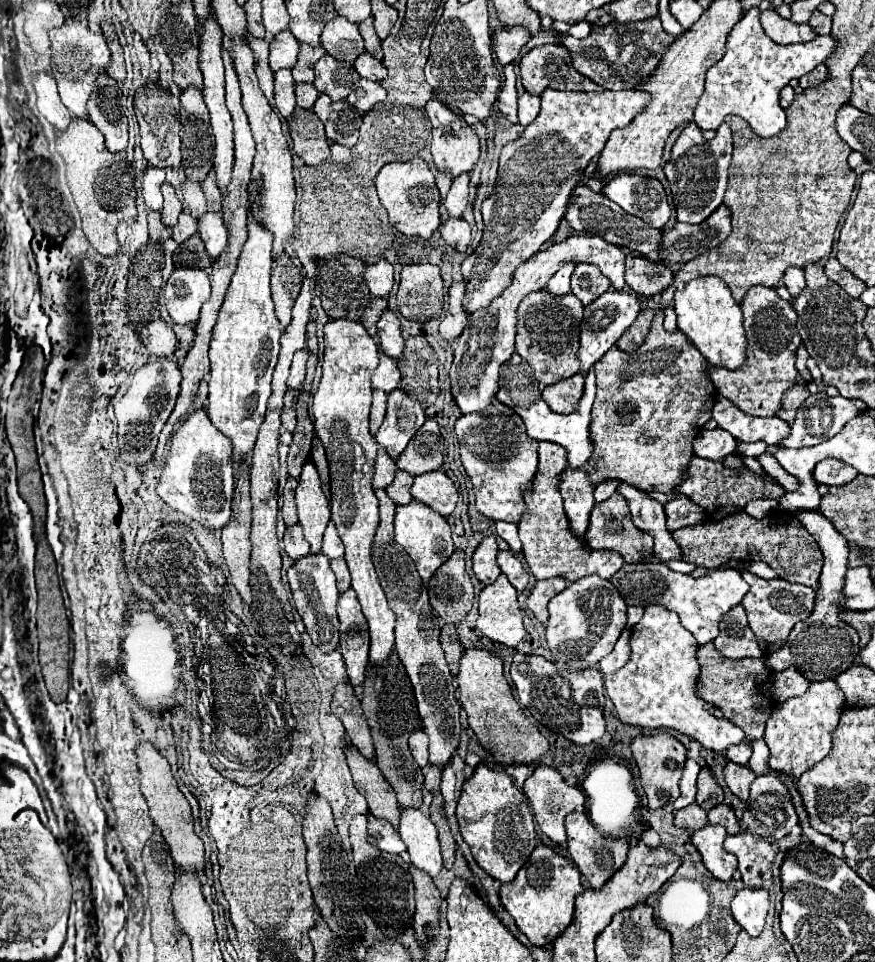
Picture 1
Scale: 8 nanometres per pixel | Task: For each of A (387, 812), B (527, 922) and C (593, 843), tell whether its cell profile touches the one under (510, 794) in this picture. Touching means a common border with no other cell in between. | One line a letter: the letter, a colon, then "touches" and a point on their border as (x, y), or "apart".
A: apart
B: touches (522, 866)
C: apart

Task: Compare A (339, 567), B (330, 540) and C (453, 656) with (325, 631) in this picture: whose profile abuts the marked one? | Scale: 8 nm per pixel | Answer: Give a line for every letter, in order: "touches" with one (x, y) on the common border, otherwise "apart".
A: touches (335, 577)
B: touches (325, 555)
C: apart

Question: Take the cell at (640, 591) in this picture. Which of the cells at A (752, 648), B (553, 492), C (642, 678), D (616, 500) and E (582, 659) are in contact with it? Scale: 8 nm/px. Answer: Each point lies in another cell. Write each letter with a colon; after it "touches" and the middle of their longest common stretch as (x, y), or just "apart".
A: touches (721, 620)
B: touches (617, 571)
C: touches (678, 619)
D: touches (635, 562)
E: touches (618, 591)

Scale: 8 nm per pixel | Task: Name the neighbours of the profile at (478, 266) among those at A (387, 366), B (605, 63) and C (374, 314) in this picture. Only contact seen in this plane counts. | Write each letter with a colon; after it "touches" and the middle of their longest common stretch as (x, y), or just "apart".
A: apart
B: touches (620, 89)
C: apart

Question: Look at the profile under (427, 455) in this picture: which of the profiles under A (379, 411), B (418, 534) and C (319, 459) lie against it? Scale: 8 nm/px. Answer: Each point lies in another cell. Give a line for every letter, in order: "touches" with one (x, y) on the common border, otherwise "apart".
A: apart
B: apart
C: apart

